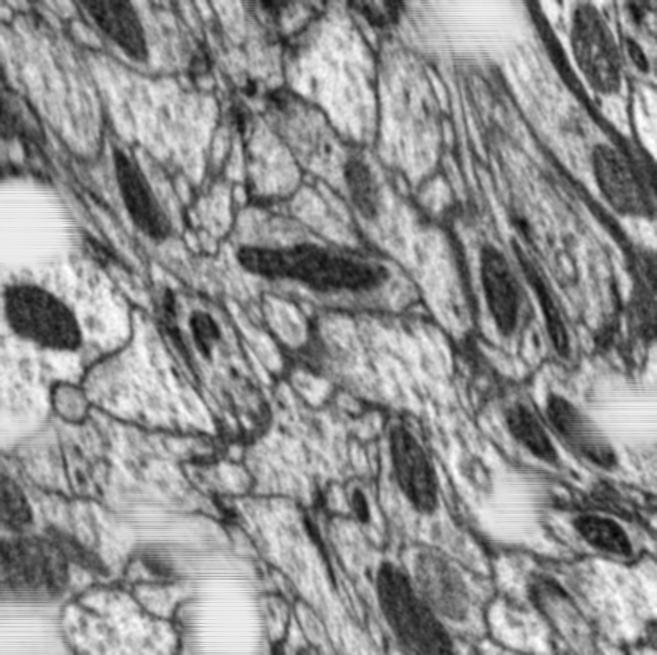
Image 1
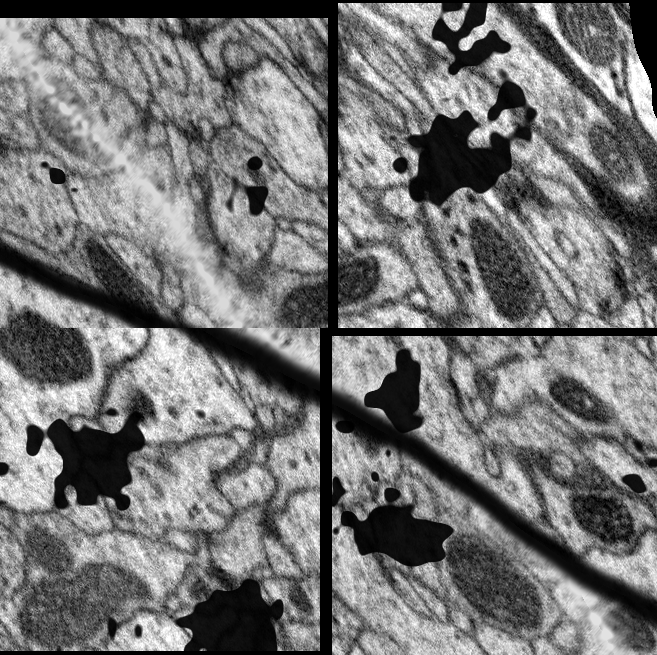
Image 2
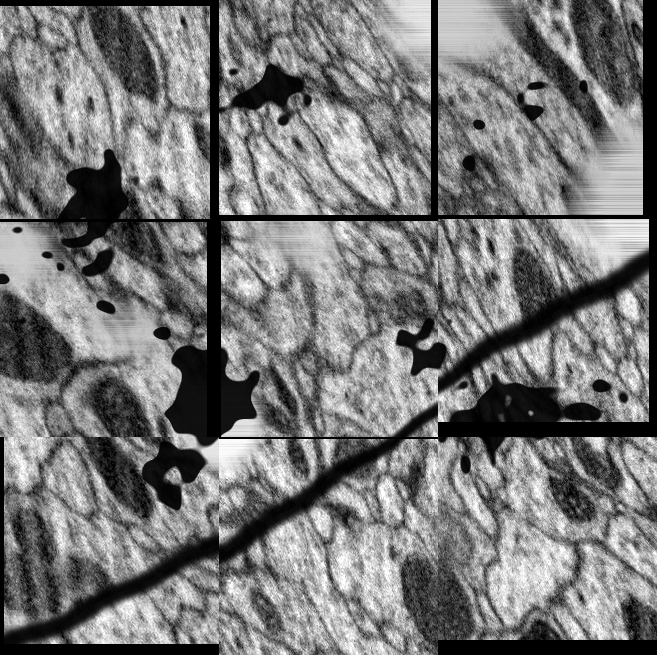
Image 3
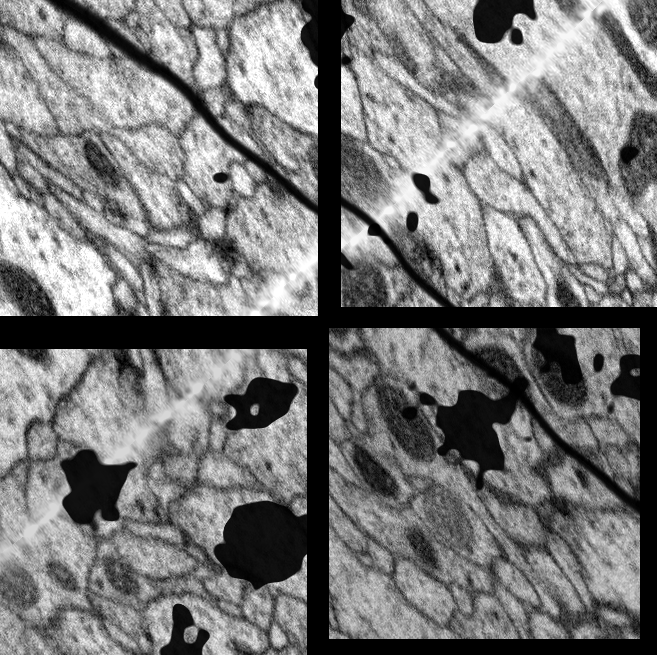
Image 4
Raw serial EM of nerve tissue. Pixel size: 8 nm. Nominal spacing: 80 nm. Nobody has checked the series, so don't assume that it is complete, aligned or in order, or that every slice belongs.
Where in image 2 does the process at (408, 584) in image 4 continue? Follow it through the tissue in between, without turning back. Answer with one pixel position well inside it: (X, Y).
(514, 653)

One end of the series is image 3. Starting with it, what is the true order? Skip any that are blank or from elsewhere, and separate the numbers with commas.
3, 2, 1, 4

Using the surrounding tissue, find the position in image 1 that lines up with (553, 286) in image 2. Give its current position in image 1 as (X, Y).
(556, 316)

